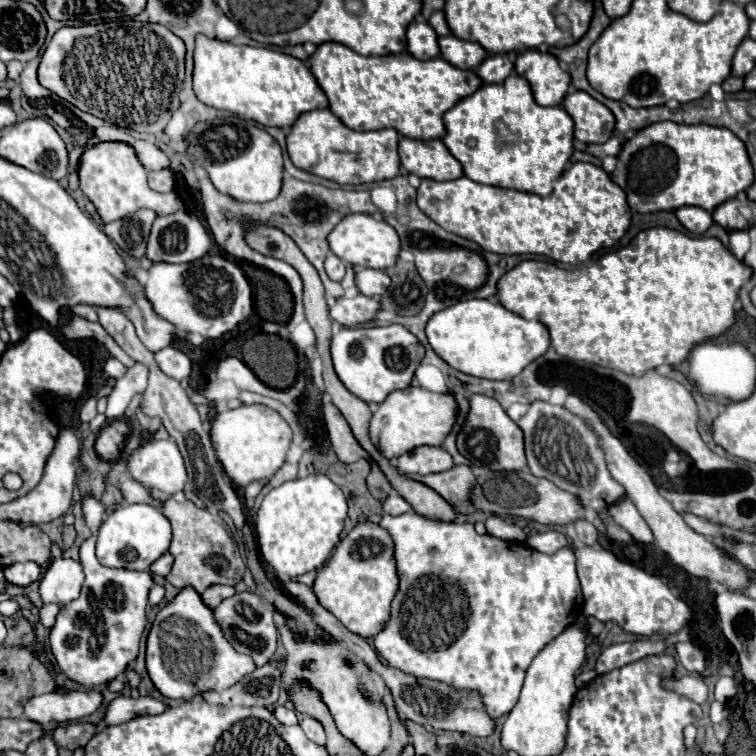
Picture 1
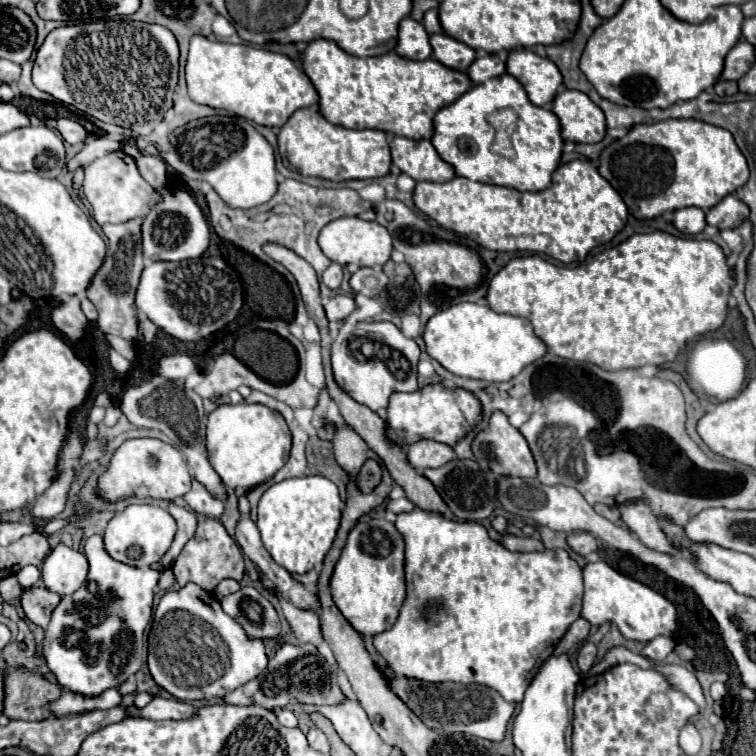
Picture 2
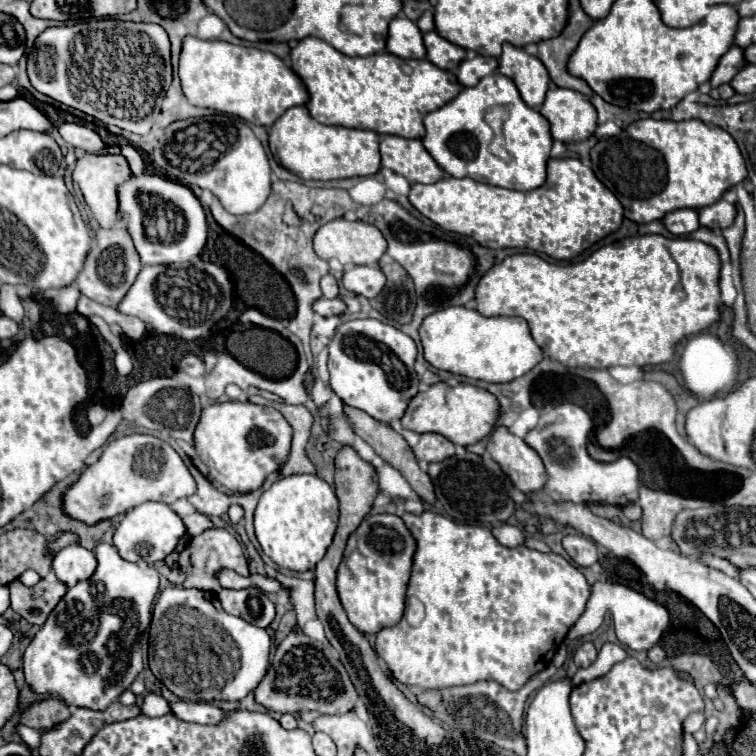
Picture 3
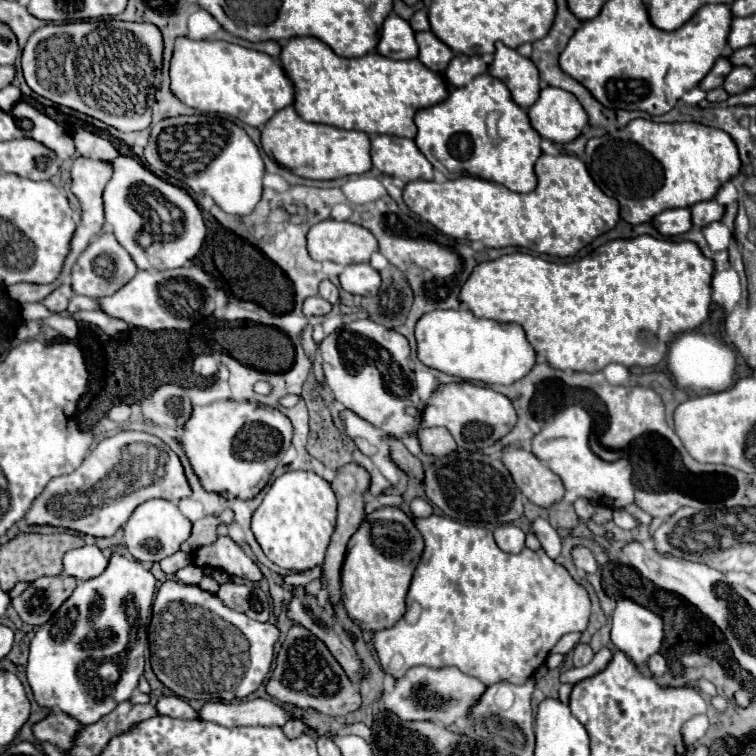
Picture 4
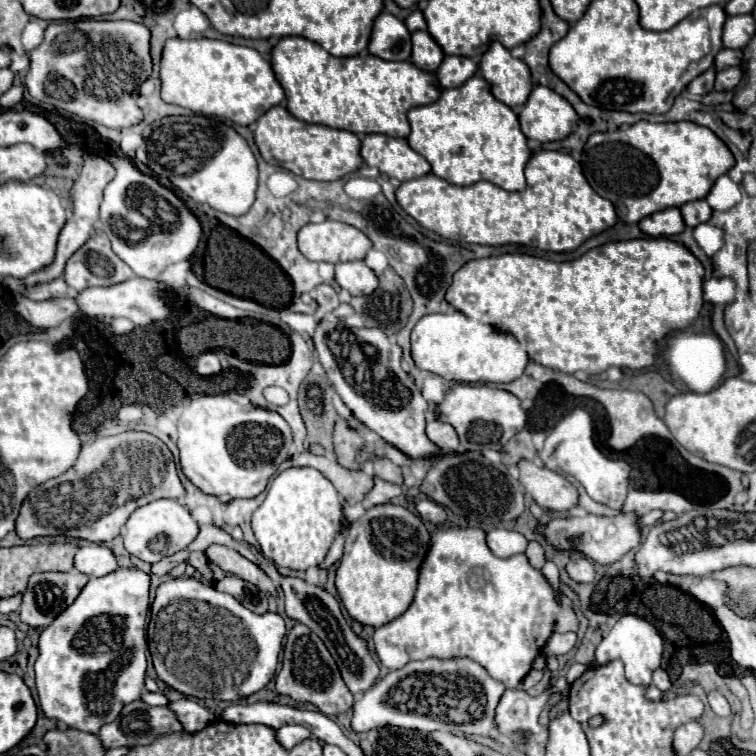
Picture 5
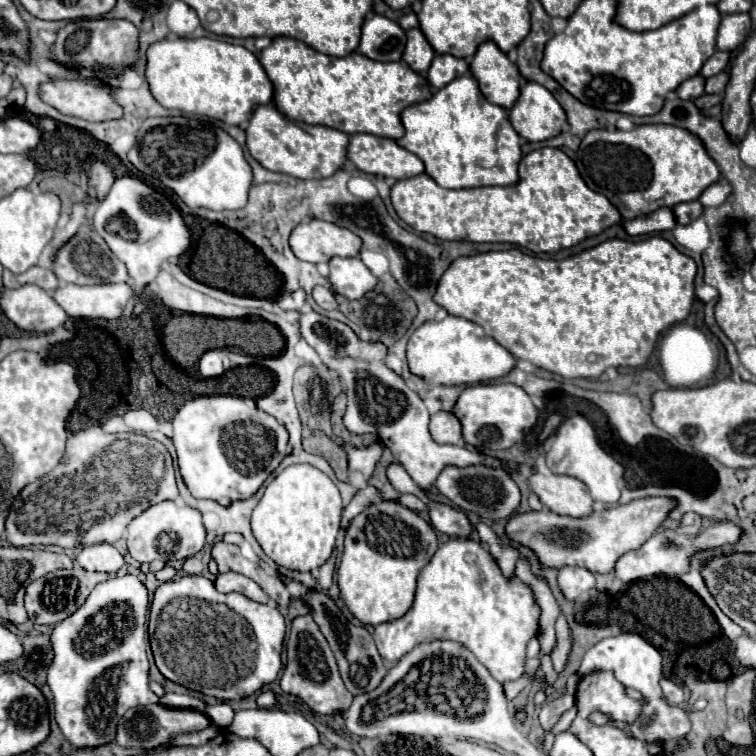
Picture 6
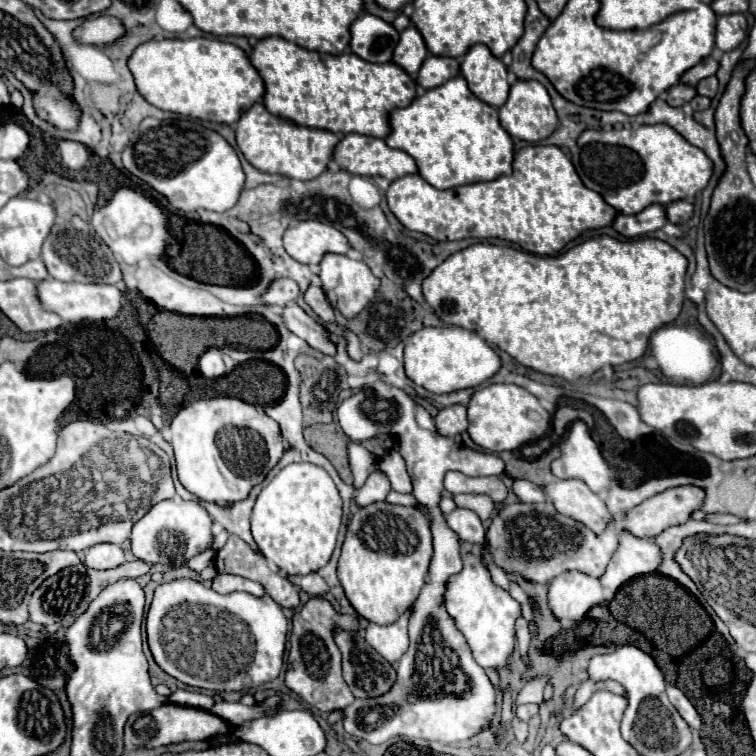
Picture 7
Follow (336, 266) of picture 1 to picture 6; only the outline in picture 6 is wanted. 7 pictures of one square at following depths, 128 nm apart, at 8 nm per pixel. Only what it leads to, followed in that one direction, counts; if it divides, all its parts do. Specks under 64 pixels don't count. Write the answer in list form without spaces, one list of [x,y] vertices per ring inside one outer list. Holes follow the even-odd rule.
[[[316,286],[316,288],[312,290],[312,298],[314,298],[314,302],[316,302],[320,308],[324,308],[324,310],[336,310],[336,308],[338,308],[338,302],[336,302],[334,292],[332,292],[330,288],[326,288],[326,286]]]

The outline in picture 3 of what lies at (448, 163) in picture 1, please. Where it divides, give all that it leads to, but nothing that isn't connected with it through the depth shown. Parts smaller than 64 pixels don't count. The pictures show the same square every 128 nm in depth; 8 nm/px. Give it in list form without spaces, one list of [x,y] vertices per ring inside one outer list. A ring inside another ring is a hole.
[[[382,136],[380,140],[382,166],[404,176],[410,184],[434,184],[444,170],[428,154],[422,140],[408,140],[400,136]]]

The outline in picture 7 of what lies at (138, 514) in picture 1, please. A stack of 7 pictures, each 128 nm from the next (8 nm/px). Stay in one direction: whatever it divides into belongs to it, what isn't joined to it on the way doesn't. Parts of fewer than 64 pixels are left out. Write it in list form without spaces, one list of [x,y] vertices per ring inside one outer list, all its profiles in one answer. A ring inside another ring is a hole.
[[[170,498],[158,502],[148,510],[144,518],[140,518],[132,528],[132,554],[138,560],[150,564],[172,564],[182,566],[192,556],[204,552],[212,542],[212,518],[198,502],[184,502],[180,498]]]

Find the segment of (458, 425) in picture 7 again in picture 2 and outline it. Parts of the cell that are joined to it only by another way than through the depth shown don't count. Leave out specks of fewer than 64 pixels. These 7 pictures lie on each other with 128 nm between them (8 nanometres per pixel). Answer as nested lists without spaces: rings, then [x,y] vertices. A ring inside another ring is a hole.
[[[418,440],[406,448],[406,458],[412,468],[440,468],[448,460],[454,460],[456,454],[448,444],[434,440]]]

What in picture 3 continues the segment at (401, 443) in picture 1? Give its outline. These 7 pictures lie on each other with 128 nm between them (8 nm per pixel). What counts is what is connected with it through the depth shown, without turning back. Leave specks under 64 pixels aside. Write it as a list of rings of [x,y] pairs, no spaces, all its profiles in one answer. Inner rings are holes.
[[[438,382],[438,384],[432,384],[426,392],[418,392],[408,402],[408,408],[400,418],[400,422],[402,422],[402,428],[406,430],[414,430],[418,434],[436,432],[452,440],[452,444],[470,446],[486,438],[494,430],[496,416],[498,416],[498,400],[490,392],[472,384],[450,386],[446,382]]]

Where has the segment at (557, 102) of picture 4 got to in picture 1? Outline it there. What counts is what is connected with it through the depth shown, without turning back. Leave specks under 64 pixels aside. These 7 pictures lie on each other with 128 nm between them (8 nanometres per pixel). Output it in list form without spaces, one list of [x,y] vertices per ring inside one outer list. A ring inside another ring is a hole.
[[[578,90],[568,94],[562,106],[566,108],[566,112],[572,116],[576,124],[576,130],[574,130],[576,140],[582,140],[586,144],[592,144],[592,142],[602,144],[610,140],[616,118],[604,104],[600,104],[588,92]]]

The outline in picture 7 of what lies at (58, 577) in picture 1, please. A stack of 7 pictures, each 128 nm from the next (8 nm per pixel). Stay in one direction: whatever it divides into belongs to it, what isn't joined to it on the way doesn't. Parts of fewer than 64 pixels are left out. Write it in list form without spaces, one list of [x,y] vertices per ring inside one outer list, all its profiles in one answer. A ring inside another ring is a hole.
[[[96,544],[86,550],[86,566],[94,570],[108,570],[124,564],[124,554],[118,544]]]

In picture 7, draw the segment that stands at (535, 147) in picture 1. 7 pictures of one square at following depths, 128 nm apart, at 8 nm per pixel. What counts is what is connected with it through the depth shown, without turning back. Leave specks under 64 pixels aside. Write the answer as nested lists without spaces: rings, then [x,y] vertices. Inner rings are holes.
[[[454,76],[442,86],[416,96],[410,106],[396,108],[390,114],[390,124],[392,134],[386,138],[386,144],[408,152],[418,164],[420,176],[438,190],[490,182],[512,172],[512,136],[502,128],[498,110],[478,100],[464,76]]]

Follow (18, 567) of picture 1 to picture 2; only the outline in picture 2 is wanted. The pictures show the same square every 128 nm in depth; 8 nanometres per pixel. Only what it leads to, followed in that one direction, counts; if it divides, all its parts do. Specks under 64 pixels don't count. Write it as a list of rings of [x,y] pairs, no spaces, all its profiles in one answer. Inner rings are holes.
[[[24,566],[24,568],[16,574],[16,578],[18,578],[18,582],[20,582],[24,588],[30,588],[30,586],[34,586],[34,584],[38,582],[40,570],[38,570],[36,566]]]

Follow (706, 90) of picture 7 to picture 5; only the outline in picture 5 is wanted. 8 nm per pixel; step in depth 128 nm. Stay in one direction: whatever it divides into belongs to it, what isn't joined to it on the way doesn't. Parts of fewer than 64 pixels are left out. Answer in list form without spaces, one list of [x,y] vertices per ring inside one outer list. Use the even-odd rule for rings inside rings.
[[[734,66],[734,68],[726,68],[724,72],[718,72],[716,76],[716,84],[714,84],[714,90],[734,90],[738,86],[742,78],[742,68],[740,66]]]

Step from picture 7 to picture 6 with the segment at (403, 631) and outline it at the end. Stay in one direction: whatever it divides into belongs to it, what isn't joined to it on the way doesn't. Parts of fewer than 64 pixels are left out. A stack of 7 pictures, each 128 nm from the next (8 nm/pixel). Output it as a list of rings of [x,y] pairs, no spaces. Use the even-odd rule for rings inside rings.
[[[452,538],[444,542],[428,562],[428,566],[422,568],[418,576],[418,590],[412,608],[398,620],[378,624],[374,628],[374,642],[380,652],[380,656],[386,662],[398,662],[404,654],[408,654],[416,644],[428,642],[428,640],[454,640],[464,644],[498,682],[516,680],[524,672],[524,660],[526,660],[526,646],[528,640],[538,634],[538,618],[540,608],[534,600],[534,594],[528,584],[524,584],[516,574],[506,578],[494,556],[476,540],[472,538]]]

